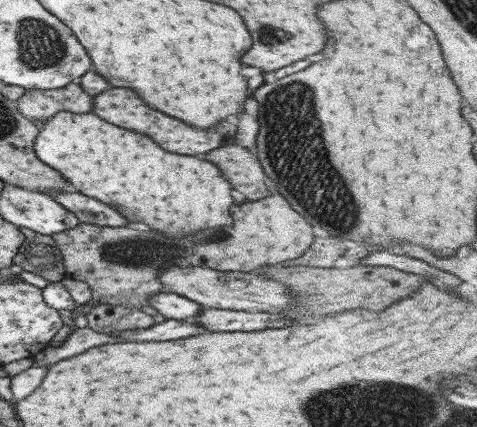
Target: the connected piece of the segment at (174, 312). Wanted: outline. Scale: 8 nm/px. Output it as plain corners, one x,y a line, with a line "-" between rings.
168,291
150,295
147,304
162,314
165,319
174,320
195,318
195,314
202,308
199,304

